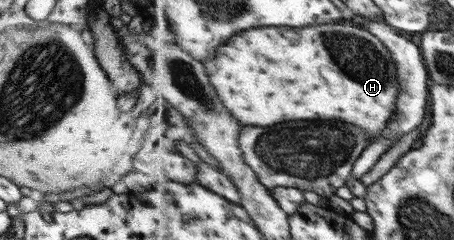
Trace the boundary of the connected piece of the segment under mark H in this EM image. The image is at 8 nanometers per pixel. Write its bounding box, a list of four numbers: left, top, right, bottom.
[203,21,397,139]

